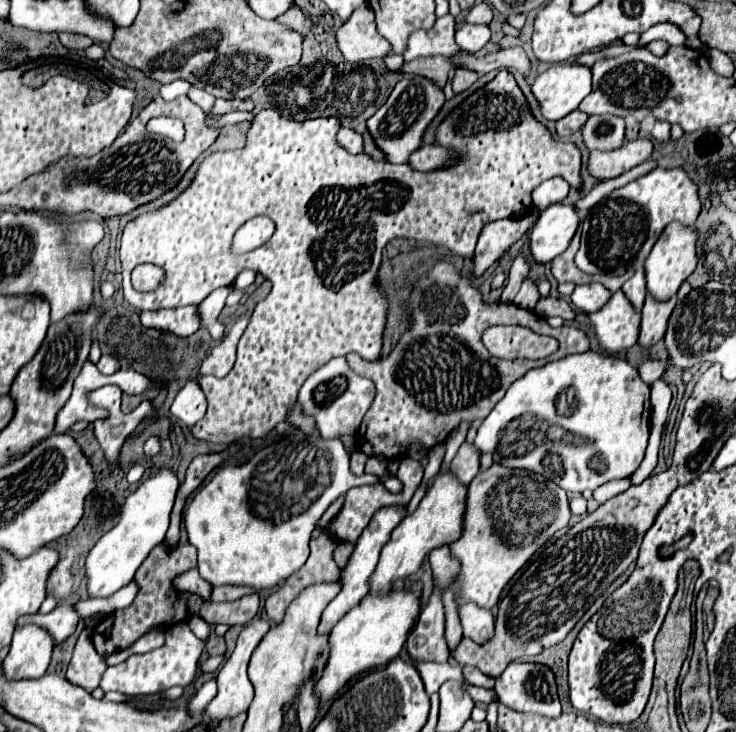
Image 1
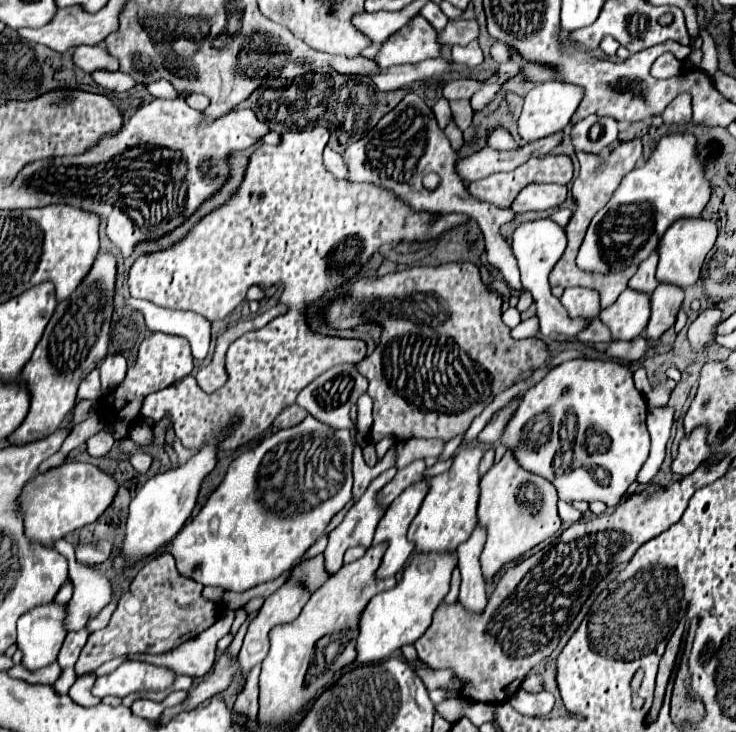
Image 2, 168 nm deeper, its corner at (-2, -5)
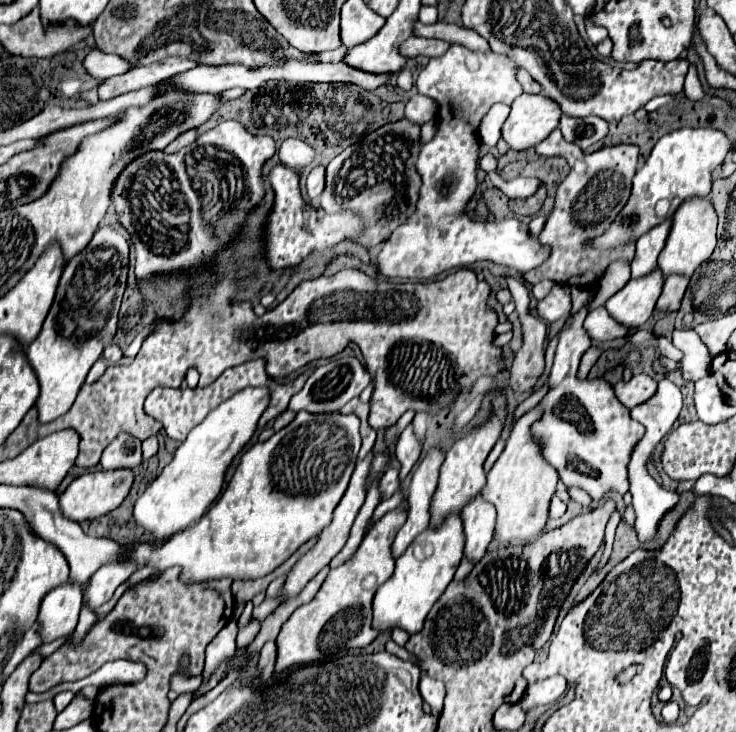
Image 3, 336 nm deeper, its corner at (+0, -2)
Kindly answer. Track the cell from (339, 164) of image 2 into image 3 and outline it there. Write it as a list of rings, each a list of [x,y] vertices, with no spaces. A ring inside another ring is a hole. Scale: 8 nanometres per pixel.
[[[316,166],[306,178],[306,198],[318,200],[318,194],[322,194],[322,188],[324,188],[324,166]]]

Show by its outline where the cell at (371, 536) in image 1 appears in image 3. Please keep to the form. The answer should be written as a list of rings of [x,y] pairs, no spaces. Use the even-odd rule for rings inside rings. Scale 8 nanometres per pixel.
[[[440,446],[430,448],[412,474],[412,482],[408,488],[408,518],[406,518],[406,524],[398,530],[396,540],[392,544],[394,558],[398,558],[410,546],[410,542],[422,530],[428,528],[430,500],[438,484],[438,472],[444,462],[444,456],[446,454]]]

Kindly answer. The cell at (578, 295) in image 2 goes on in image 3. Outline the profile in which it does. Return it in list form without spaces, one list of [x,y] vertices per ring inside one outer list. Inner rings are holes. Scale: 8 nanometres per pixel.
[[[554,284],[546,298],[536,304],[536,314],[546,322],[556,322],[570,314],[570,288],[566,284]]]

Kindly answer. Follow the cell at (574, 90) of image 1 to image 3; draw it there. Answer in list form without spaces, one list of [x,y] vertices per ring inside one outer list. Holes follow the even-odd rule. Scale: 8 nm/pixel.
[[[522,94],[512,104],[510,116],[502,126],[502,138],[512,150],[524,152],[548,138],[560,116],[562,110],[550,98]]]

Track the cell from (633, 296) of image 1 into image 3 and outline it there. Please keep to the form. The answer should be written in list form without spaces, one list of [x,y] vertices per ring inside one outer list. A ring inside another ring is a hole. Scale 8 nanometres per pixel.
[[[666,218],[662,224],[650,228],[650,232],[640,236],[640,240],[636,242],[636,256],[632,260],[632,278],[646,276],[658,266],[656,260],[666,244],[670,226],[672,226],[672,218]]]

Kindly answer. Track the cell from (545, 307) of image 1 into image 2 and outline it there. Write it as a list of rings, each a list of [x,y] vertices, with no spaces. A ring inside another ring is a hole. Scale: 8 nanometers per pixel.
[[[592,317],[588,323],[590,325],[584,327],[586,331],[580,331],[576,335],[576,339],[580,339],[580,341],[592,341],[592,343],[596,343],[596,341],[612,341],[608,337],[608,329],[604,327],[604,323],[598,317]]]

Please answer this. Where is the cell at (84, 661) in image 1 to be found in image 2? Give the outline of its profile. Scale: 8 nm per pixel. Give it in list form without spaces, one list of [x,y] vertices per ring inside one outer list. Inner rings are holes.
[[[92,671],[80,675],[80,677],[76,679],[76,683],[74,683],[74,685],[70,687],[70,691],[68,691],[70,699],[72,699],[74,703],[84,705],[84,707],[88,707],[88,705],[98,705],[100,699],[96,699],[96,697],[90,693],[90,689],[92,689],[92,685],[94,685],[94,679],[96,679],[96,677],[94,677]]]

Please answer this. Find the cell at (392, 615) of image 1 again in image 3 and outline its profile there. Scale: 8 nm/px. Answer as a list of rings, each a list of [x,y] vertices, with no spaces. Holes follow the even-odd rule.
[[[450,514],[436,528],[426,528],[414,538],[402,556],[396,558],[394,574],[378,588],[374,596],[374,628],[404,628],[408,634],[420,632],[434,600],[446,590],[464,556],[464,526],[460,514]]]

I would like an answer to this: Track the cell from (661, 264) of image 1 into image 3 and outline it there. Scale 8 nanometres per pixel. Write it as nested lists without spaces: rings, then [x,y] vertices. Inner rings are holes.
[[[694,198],[694,200],[686,200],[686,204],[680,204],[680,208],[674,214],[668,242],[658,258],[658,266],[664,272],[664,276],[668,274],[692,276],[694,270],[702,262],[706,262],[716,248],[716,224],[718,224],[718,216],[708,198]]]

